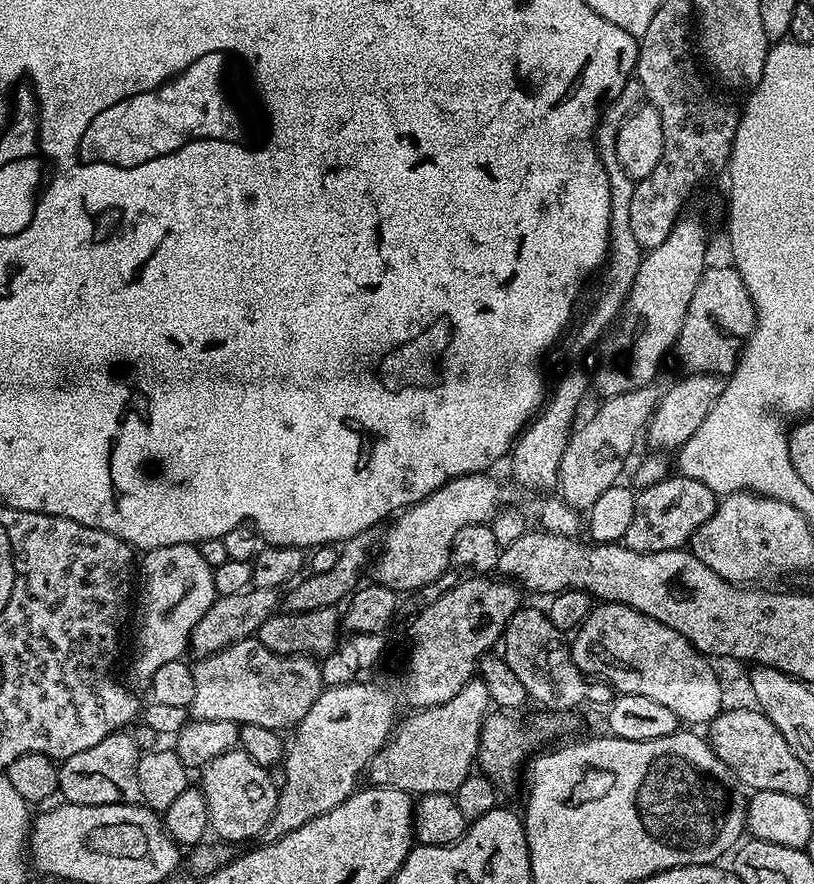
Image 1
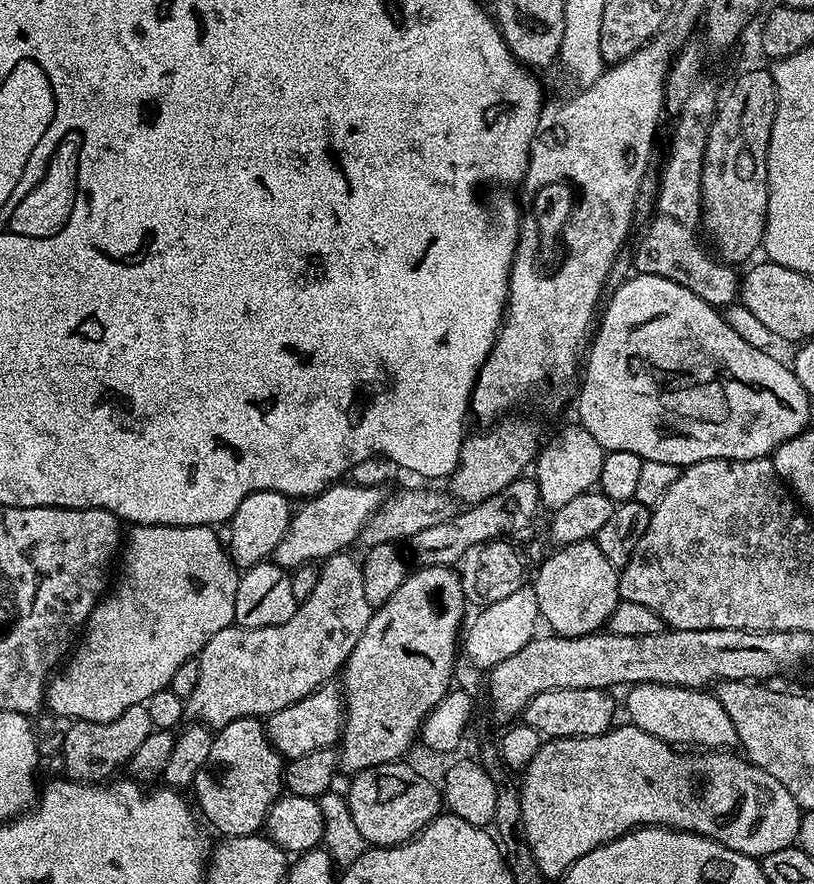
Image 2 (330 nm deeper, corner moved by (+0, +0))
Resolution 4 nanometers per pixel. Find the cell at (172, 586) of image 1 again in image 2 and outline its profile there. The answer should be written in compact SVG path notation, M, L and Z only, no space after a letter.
M137 524L131 531L129 536L127 533L118 575L110 591L89 614L88 623L83 625L82 635L66 663L49 679L47 711L65 716L65 721L110 722L118 718L118 714L130 710L130 706L144 704L158 694L158 690L169 687L178 666L197 659L206 642L210 642L218 630L233 627L236 618L234 598L238 594L240 572L228 557L225 541L216 537L215 527L207 524Z

